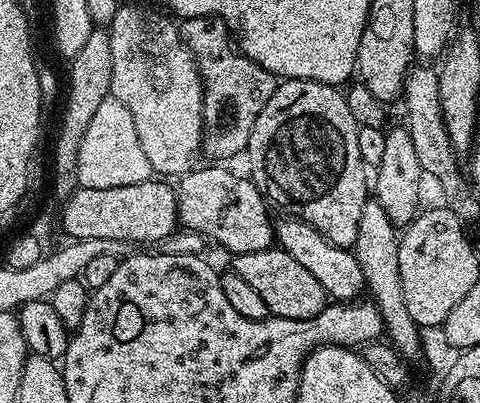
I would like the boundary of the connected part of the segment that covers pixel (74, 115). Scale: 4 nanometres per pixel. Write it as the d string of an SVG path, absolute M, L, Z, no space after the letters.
M94 27L87 44L68 62L69 94L65 97L65 114L61 117L61 130L57 133L57 142L53 145L53 189L57 192L58 202L63 203L78 189L77 164L79 147L87 127L91 123L99 103L111 96L111 39L105 27Z

